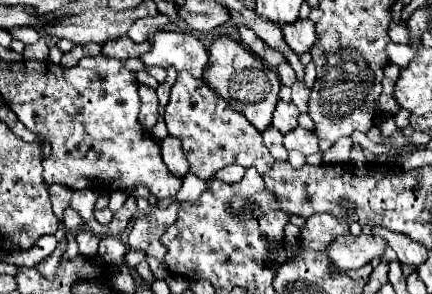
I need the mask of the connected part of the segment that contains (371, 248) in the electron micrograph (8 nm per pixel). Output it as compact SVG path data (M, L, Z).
M373 234L339 236L327 246L327 254L339 270L361 268L369 264L373 258L383 256L383 252L385 252L385 240Z

